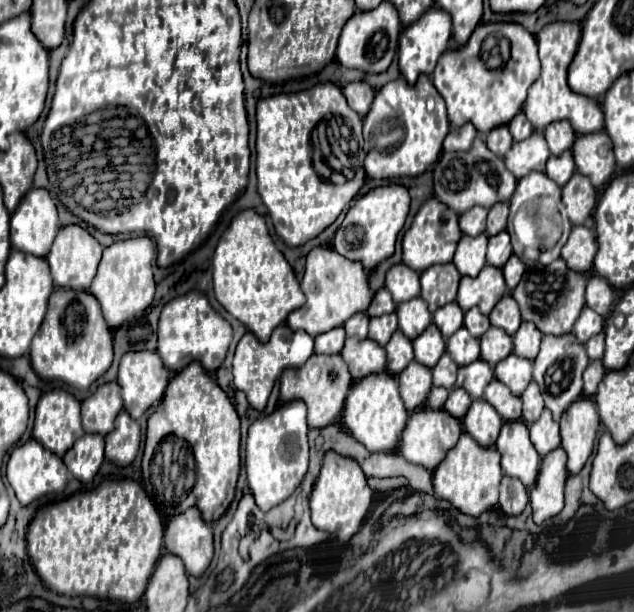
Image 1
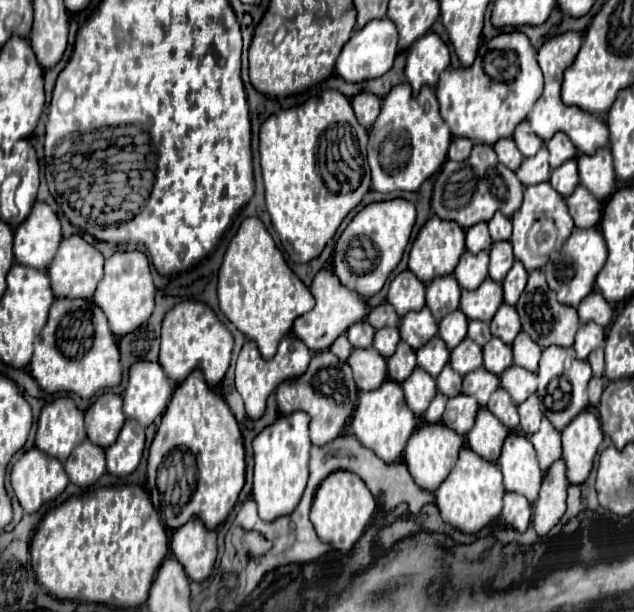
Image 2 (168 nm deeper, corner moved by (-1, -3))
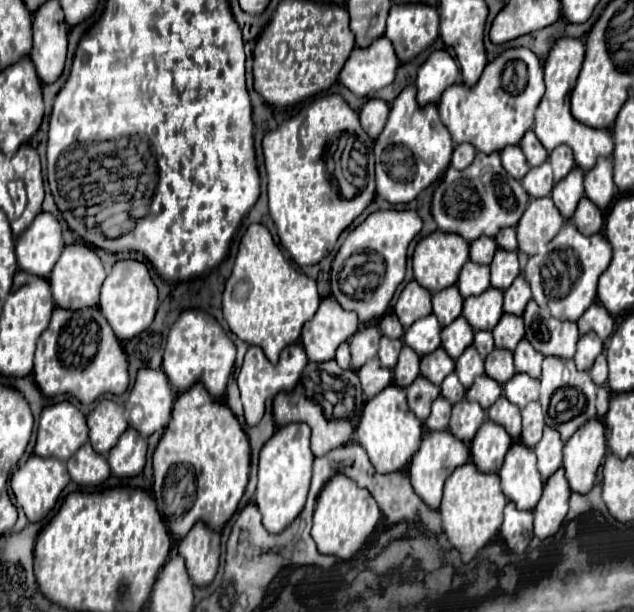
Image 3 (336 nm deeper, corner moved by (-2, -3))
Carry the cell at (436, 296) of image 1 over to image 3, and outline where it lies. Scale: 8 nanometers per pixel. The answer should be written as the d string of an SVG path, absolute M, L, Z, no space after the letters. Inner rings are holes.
M447 287L445 291L437 291L437 295L433 295L433 315L439 319L441 327L447 327L449 323L453 323L463 309L463 297L457 291L457 287Z

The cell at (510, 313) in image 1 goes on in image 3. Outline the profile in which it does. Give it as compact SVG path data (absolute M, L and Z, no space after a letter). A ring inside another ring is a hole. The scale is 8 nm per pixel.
M505 313L501 317L501 321L497 323L497 327L491 331L495 337L495 347L497 349L507 349L513 351L517 347L517 343L525 337L523 331L523 319Z

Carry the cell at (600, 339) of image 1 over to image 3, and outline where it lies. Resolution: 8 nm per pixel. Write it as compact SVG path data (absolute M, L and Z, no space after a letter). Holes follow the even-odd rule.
M601 353L593 365L593 369L589 371L591 379L595 385L605 385L607 383L607 361L605 361L605 355Z

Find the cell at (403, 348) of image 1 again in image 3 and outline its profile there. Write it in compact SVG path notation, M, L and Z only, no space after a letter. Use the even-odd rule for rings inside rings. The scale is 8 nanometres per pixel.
M403 347L401 355L399 355L399 363L393 369L393 381L397 387L409 387L417 377L419 377L419 361L421 357L411 349L411 347Z

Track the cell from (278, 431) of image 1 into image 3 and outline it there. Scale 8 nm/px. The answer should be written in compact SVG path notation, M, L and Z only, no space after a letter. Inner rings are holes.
M291 423L289 427L279 427L261 449L255 503L263 515L263 525L269 533L281 533L295 521L295 517L305 507L311 481L311 467L315 459L309 449L309 435L311 431L309 427L305 427L305 423Z

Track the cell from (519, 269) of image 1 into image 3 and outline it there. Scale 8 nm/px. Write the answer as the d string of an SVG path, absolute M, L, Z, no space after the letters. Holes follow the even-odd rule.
M519 275L513 285L505 291L505 313L509 315L523 315L527 303L531 301L531 289L525 279Z

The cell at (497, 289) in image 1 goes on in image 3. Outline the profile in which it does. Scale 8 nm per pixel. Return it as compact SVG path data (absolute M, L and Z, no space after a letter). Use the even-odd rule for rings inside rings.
M489 289L477 297L465 299L463 317L469 321L473 331L491 331L503 315L503 291Z

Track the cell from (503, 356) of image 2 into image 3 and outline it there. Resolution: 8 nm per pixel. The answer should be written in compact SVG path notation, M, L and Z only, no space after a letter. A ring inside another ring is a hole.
M495 349L495 351L485 359L485 375L491 377L491 379L495 379L497 383L505 385L505 383L515 375L513 353L511 353L511 351Z

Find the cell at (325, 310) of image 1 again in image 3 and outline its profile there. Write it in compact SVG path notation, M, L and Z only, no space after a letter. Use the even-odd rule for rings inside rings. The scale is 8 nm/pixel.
M333 297L323 299L315 317L305 323L301 335L309 361L331 361L337 347L349 341L357 329L359 323L353 311L345 311Z

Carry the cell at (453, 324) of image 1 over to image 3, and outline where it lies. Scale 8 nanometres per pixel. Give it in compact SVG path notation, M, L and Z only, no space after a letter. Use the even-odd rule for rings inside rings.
M457 317L449 327L443 327L441 339L449 357L457 359L473 343L473 329L465 317Z

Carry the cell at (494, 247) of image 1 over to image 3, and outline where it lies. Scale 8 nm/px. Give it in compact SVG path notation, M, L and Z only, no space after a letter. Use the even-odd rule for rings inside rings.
M497 249L491 263L491 287L505 291L519 273L521 273L521 267L519 267L517 253Z

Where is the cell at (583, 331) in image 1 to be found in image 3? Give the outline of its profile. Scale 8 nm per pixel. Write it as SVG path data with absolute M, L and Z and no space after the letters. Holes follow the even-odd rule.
M583 335L577 343L577 353L573 357L579 371L589 371L597 359L597 355L603 353L603 341L597 339L597 335Z

